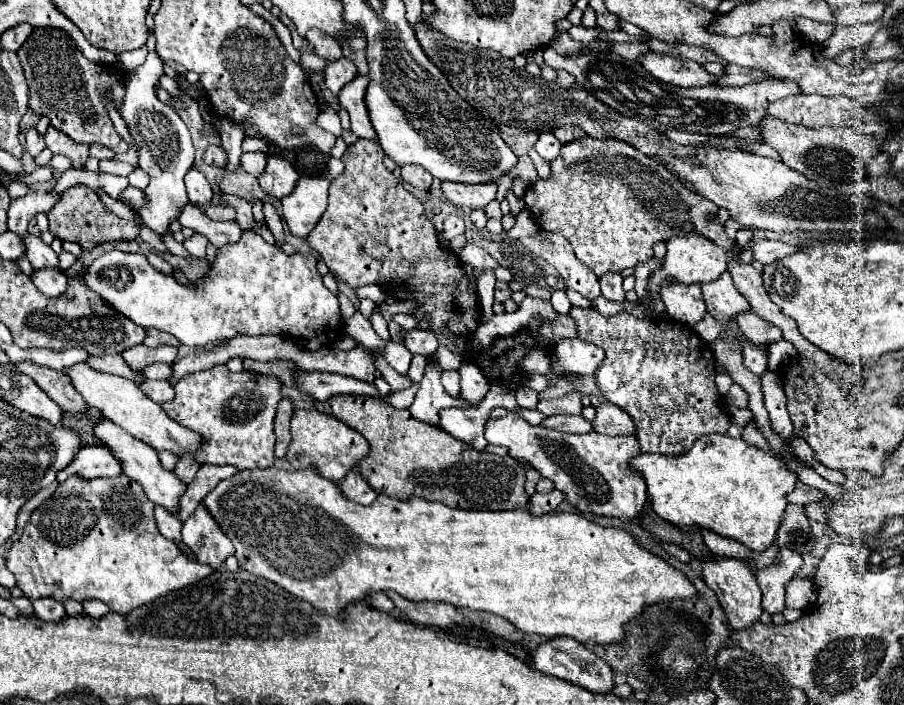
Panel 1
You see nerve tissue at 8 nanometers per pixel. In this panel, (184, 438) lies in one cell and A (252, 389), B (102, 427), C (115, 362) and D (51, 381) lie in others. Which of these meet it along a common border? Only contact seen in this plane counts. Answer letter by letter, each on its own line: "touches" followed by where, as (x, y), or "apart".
A: touches (186, 426)
B: touches (131, 433)
C: touches (111, 373)
D: touches (76, 387)

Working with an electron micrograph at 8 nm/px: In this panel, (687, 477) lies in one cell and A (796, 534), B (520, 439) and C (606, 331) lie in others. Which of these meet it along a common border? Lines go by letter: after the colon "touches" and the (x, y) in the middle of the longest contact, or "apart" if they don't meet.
A: touches (782, 516)
B: touches (639, 475)
C: touches (684, 451)

